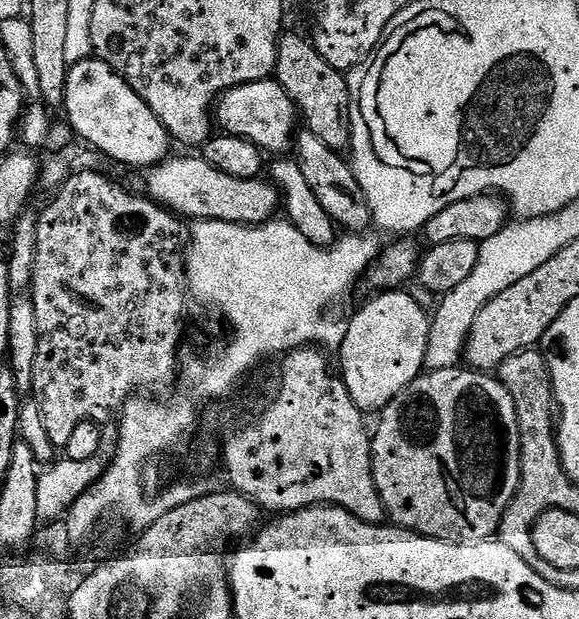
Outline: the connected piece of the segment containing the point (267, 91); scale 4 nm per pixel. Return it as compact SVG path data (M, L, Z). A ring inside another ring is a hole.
M275 79L255 81L234 87L220 98L214 109L214 121L230 137L253 141L268 155L284 155L293 148L298 132L298 106Z

